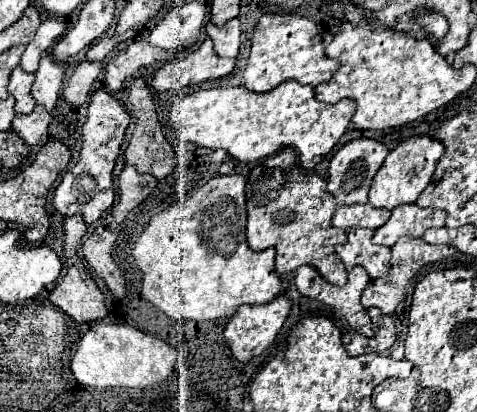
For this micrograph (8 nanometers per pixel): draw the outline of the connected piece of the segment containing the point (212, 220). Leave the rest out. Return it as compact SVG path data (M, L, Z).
M241 174L211 178L193 196L155 214L133 248L143 272L143 298L179 320L207 320L209 312L233 316L241 304L267 304L279 294L275 250L253 252L245 240L245 184Z

